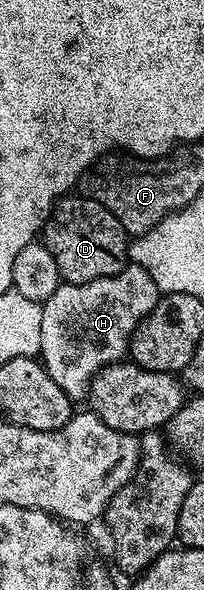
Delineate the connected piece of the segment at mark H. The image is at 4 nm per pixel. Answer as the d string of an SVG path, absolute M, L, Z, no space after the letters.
M133 263L127 264L125 269L121 269L116 275L111 277L101 277L95 281L88 282L87 285L67 285L65 283L59 285L58 290L54 292L46 301L41 302L42 318L40 319L40 347L38 348L42 368L48 371L48 375L52 379L52 383L56 383L56 387L60 387L60 391L64 391L64 395L70 397L71 402L78 403L78 400L87 396L90 381L97 373L105 367L121 362L127 356L130 348L130 336L136 331L136 327L145 317L154 309L155 303L159 299L159 291L156 283L152 283L152 275L148 275L148 271L144 271L140 266Z

